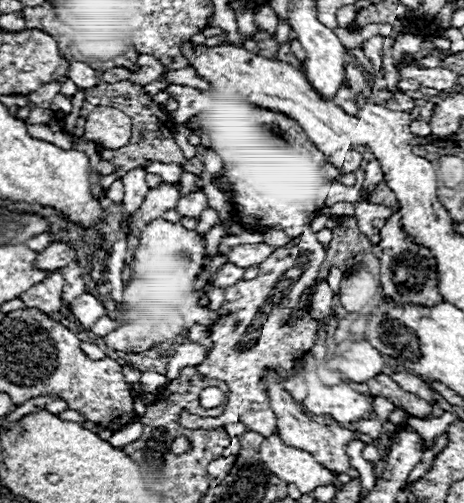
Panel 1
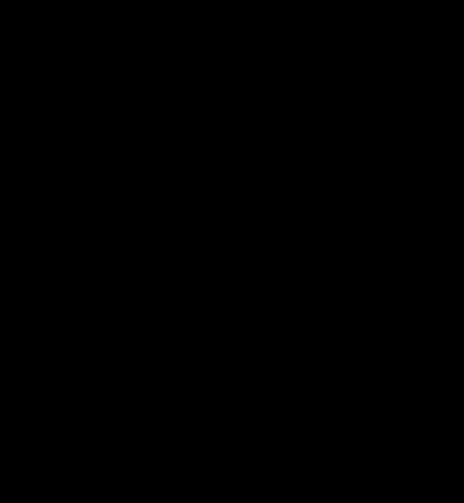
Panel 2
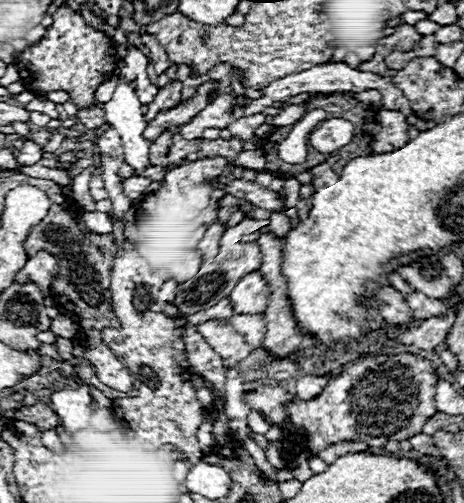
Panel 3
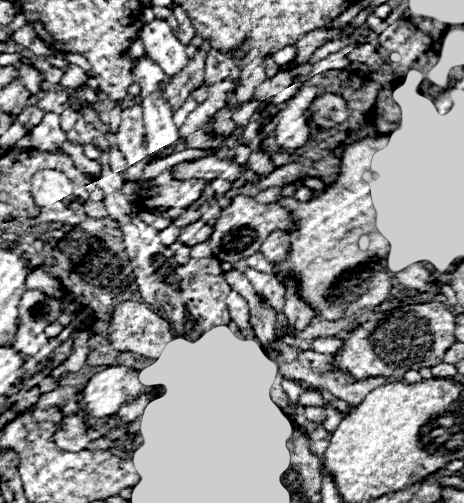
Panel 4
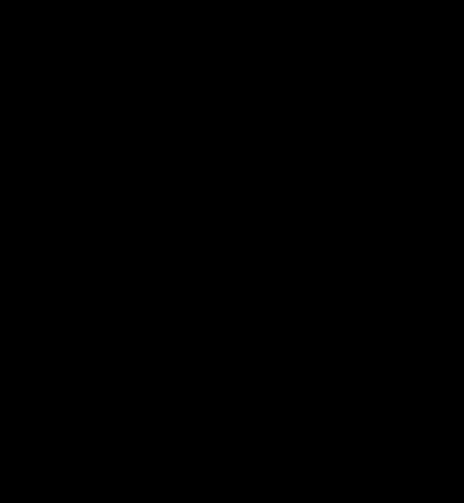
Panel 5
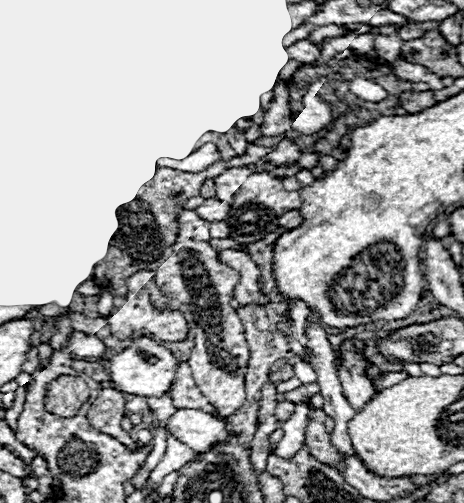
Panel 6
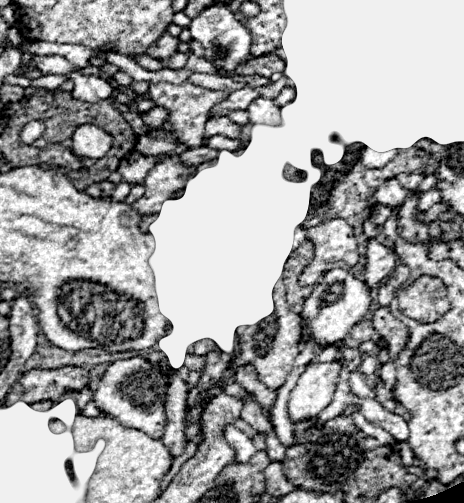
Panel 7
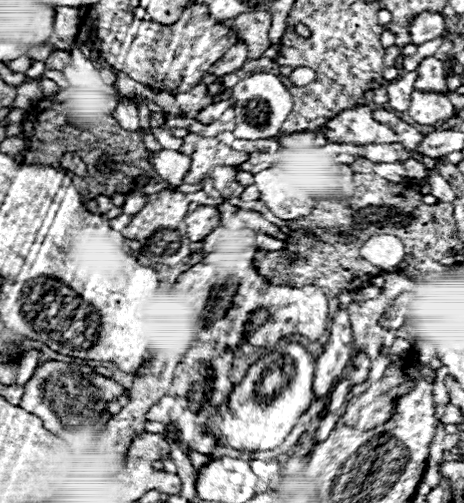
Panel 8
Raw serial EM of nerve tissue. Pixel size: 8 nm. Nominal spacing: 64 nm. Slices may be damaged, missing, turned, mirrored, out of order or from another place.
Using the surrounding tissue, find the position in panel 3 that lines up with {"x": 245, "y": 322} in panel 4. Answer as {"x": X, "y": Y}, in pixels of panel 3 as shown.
{"x": 210, "y": 369}

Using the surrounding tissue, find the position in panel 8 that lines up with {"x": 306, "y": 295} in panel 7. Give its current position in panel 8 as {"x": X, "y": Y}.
{"x": 253, "y": 364}

